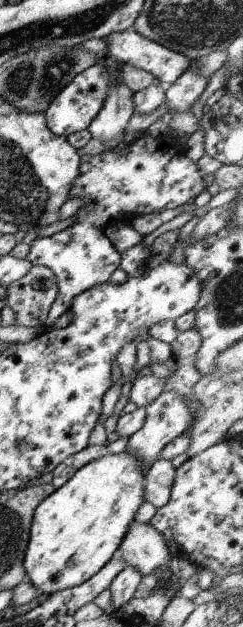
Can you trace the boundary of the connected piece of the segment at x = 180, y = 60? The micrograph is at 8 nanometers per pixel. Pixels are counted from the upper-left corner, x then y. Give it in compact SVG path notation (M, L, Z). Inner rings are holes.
M132 28L127 30L120 30L120 32L114 32L108 34L102 38L106 42L105 56L113 58L114 61L120 64L127 64L138 69L142 69L148 74L152 74L156 80L159 81L164 87L173 84L187 69L189 61L186 56L173 52L160 44L156 44L152 40L147 40L137 34Z

